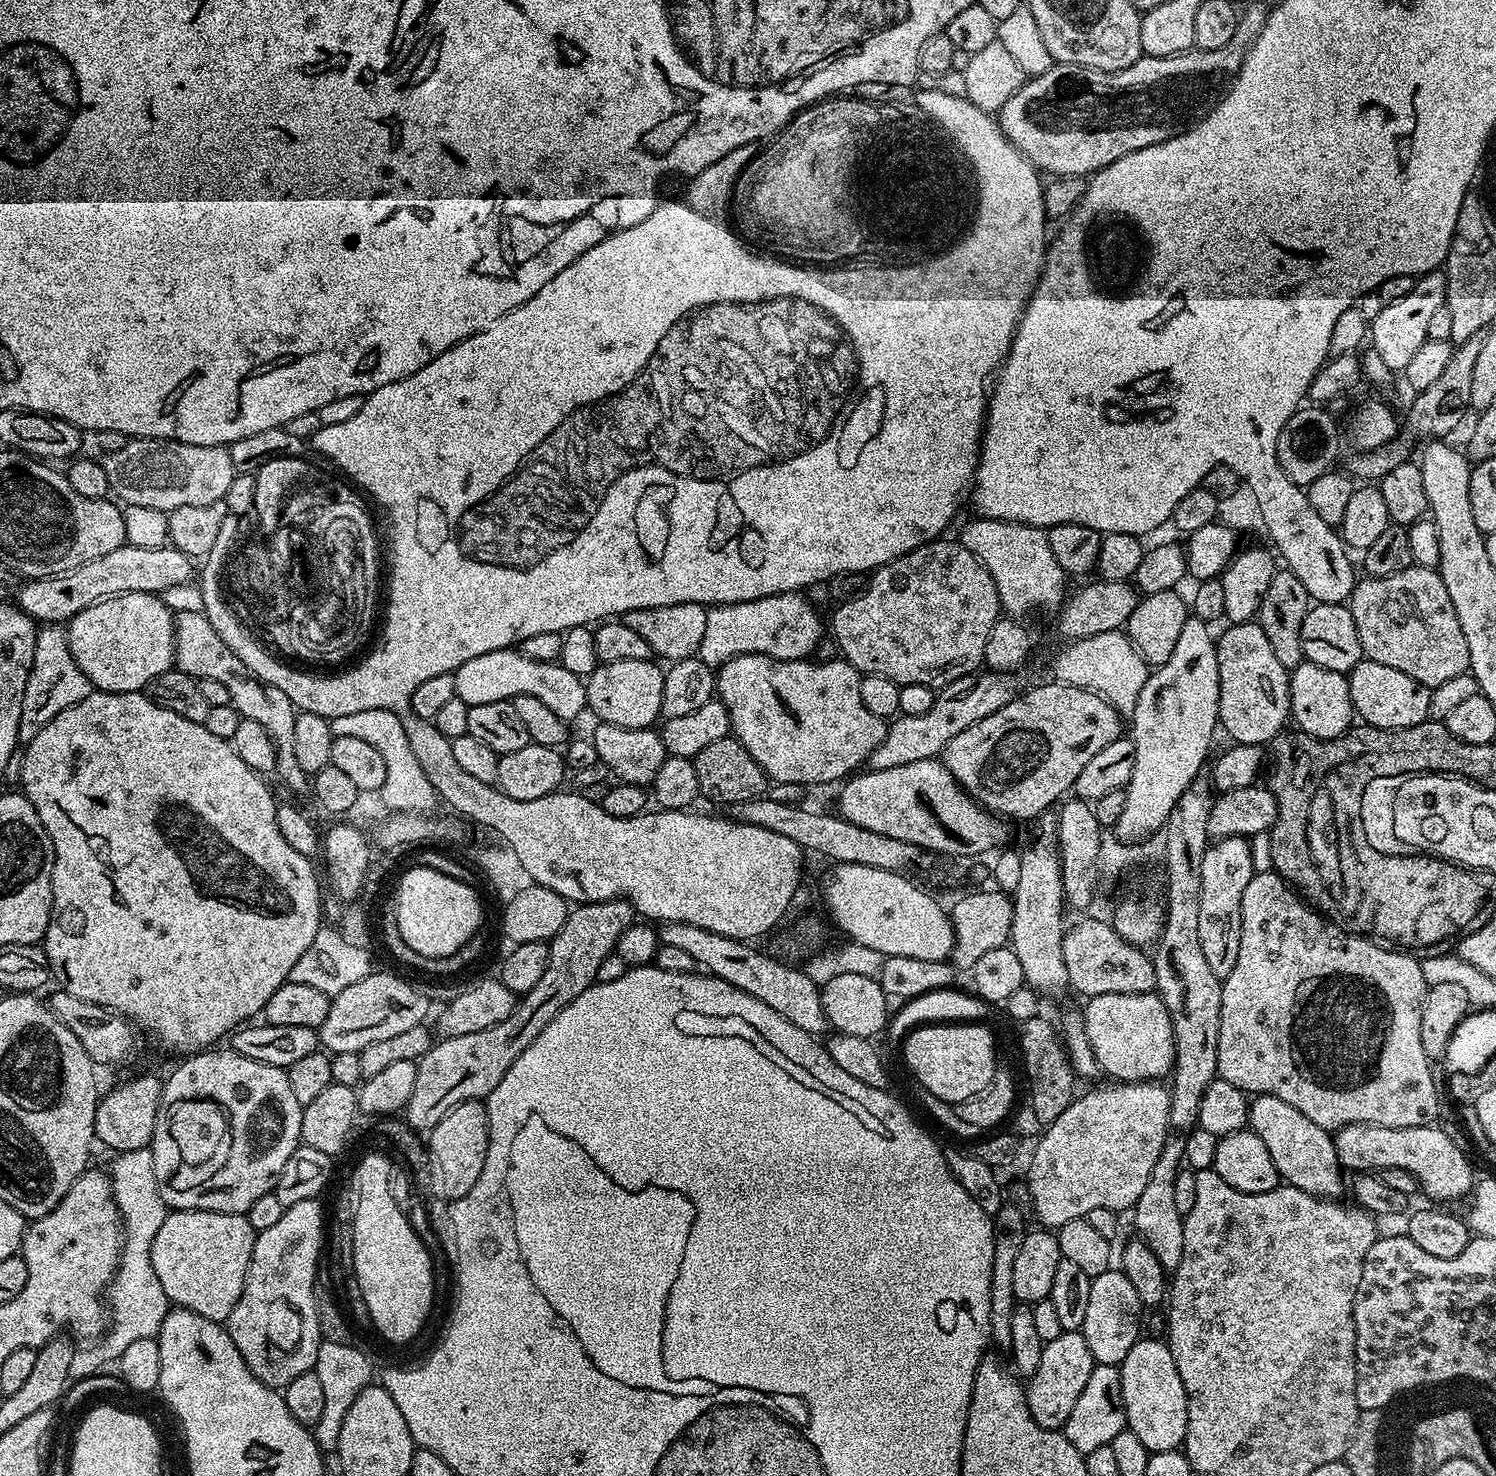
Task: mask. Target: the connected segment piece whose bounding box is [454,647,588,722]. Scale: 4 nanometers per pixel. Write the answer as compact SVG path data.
M515 647L494 650L490 654L478 654L478 658L470 658L470 662L462 662L454 673L456 677L456 697L466 702L469 708L482 706L482 702L502 702L513 700L516 696L533 696L558 714L566 722L581 711L585 711L588 703L588 690L581 677L570 674L559 662L536 662L534 658L526 658Z

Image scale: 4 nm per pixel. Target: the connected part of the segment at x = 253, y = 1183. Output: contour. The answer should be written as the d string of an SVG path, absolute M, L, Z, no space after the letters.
M205 1050L181 1059L184 1061L164 1080L162 1098L158 1106L158 1122L154 1122L154 1138L150 1145L154 1154L154 1178L158 1182L158 1190L169 1209L182 1212L244 1214L250 1206L254 1206L254 1202L258 1202L258 1198L262 1198L262 1194L275 1189L276 1180L282 1174L282 1166L286 1166L290 1154L294 1154L294 1150L300 1147L304 1105L300 1104L298 1098L294 1098L294 1094L290 1091L290 1078L285 1069L266 1066L266 1062L254 1062L254 1058L242 1058L242 1054L231 1050L216 1051L220 1050Z

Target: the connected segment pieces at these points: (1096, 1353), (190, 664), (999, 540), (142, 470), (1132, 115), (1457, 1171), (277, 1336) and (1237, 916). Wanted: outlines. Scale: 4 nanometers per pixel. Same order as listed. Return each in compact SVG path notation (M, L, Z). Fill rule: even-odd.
M1111 1268L1093 1277L1090 1286L1089 1307L1081 1332L1086 1338L1093 1361L1099 1365L1117 1367L1125 1360L1130 1347L1140 1338L1140 1320L1144 1307L1134 1286L1126 1278L1123 1269Z
M179 613L174 620L176 626L176 659L175 667L181 672L190 674L196 680L202 678L214 678L217 682L223 682L226 690L230 690L230 698L232 699L232 707L236 708L241 717L245 720L253 720L258 722L260 726L265 728L272 735L276 742L276 770L275 775L280 776L285 786L292 792L307 793L310 788L309 773L302 770L302 766L298 766L298 758L294 754L294 722L296 721L297 709L290 702L290 698L286 698L286 694L282 694L282 690L277 690L275 686L269 684L261 684L260 680L250 670L246 670L246 665L242 663L242 658L238 658L238 654L234 654L234 650L230 650L230 646L226 646L226 642L222 642L222 637L214 631L214 626L210 626L210 622L204 613Z
M975 519L958 533L959 542L986 566L990 578L994 578L1001 609L1013 617L1023 617L1023 612L1030 611L1032 604L1040 600L1040 580L1048 580L1052 572L1060 572L1058 558L1054 558L1054 550L1050 550L1048 533L1043 528L1009 520Z
M132 438L120 450L104 454L102 463L111 495L117 501L165 514L178 510L178 506L210 506L223 500L238 474L227 447L194 446L177 440Z
M1248 4L1239 13L1236 29L1234 30L1234 38L1230 38L1230 42L1226 42L1226 46L1222 46L1218 50L1202 50L1195 47L1190 52L1182 54L1174 54L1173 56L1146 56L1141 55L1138 62L1134 62L1130 66L1126 66L1126 70L1118 70L1117 72L1103 72L1102 70L1094 70L1086 66L1078 66L1077 64L1057 64L1053 63L1052 67L1044 73L1038 73L1031 78L1025 79L1021 88L1013 94L1005 105L1001 106L998 111L998 123L1000 132L1018 149L1021 154L1028 159L1030 163L1036 167L1036 171L1041 174L1047 174L1049 177L1064 176L1080 176L1083 178L1091 177L1093 172L1102 170L1106 166L1110 166L1110 162L1118 162L1118 158L1122 158L1126 154L1130 154L1134 150L1142 150L1146 146L1154 146L1166 142L1170 138L1174 138L1183 132L1189 132L1191 128L1198 122L1202 122L1212 113L1216 107L1218 93L1227 89L1233 78L1238 74L1238 70L1242 66L1242 62L1248 53L1248 47L1258 38L1258 34L1262 30L1262 26L1266 22L1269 5L1264 4Z
M1347 1124L1335 1129L1332 1137L1334 1150L1338 1154L1338 1162L1341 1169L1349 1170L1353 1173L1370 1172L1379 1173L1386 1168L1397 1168L1406 1170L1418 1185L1419 1191L1425 1192L1429 1196L1429 1201L1444 1202L1440 1200L1460 1200L1471 1193L1474 1187L1474 1175L1472 1176L1472 1164L1468 1161L1468 1156L1463 1152L1461 1145L1452 1141L1442 1129L1432 1124L1422 1126L1406 1126L1405 1128L1391 1128L1390 1126L1374 1126L1373 1124Z
M314 1199L285 1208L282 1222L256 1233L250 1266L244 1279L244 1292L226 1321L230 1338L234 1346L238 1346L238 1354L242 1354L246 1366L258 1379L277 1390L283 1390L298 1374L313 1371L322 1341L316 1309L316 1263L320 1260L320 1247L326 1244L324 1212L320 1203L319 1199Z
M1231 836L1221 840L1212 840L1206 850L1206 858L1202 858L1202 894L1198 898L1198 939L1202 942L1202 955L1210 970L1221 978L1234 970L1234 962L1238 962L1238 942L1242 934L1242 894L1246 886L1250 886L1250 878L1254 875L1252 868L1252 848L1242 836Z

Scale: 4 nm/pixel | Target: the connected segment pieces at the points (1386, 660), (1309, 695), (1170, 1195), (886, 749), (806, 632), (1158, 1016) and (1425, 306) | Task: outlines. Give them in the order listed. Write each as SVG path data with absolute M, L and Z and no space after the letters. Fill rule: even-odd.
M1413 566L1398 574L1357 579L1350 607L1367 659L1402 670L1430 689L1469 671L1466 634L1462 634L1454 602L1450 602L1446 582L1437 569Z
M1302 663L1291 669L1288 677L1290 690L1290 716L1299 731L1319 740L1336 740L1354 724L1354 709L1350 686L1345 673L1326 670L1326 666Z
M1169 1138L1164 1141L1162 1154L1158 1154L1158 1162L1154 1162L1154 1170L1150 1170L1150 1182L1142 1190L1136 1207L1131 1209L1130 1217L1136 1223L1135 1235L1150 1246L1150 1250L1162 1262L1165 1270L1174 1270L1178 1262L1182 1262L1182 1230L1184 1217L1178 1214L1178 1206L1174 1203L1174 1178L1184 1164L1183 1139Z
M980 670L971 676L963 676L950 682L936 692L936 701L926 714L897 716L888 724L886 738L870 754L867 767L871 770L890 770L890 766L906 766L909 762L935 760L943 753L946 742L957 734L962 734L966 726L982 722L994 710L1002 710L1006 702L1015 700L1018 695L1016 684L1007 671Z
M799 592L774 594L766 598L754 598L754 602L734 602L733 604L714 604L706 614L706 630L702 637L702 646L698 658L719 669L732 656L762 654L775 660L802 660L813 655L812 651L820 644L820 635L825 635L826 624L820 621L816 608L807 600L807 595Z
M1155 992L1098 994L1085 1004L1082 1015L1086 1038L1090 1038L1094 1058L1105 1077L1116 1082L1155 1081L1171 1073L1176 1062L1174 1030L1168 1007L1160 996Z
M1443 271L1428 272L1419 277L1410 293L1405 298L1396 299L1394 303L1385 304L1370 322L1370 344L1381 362L1390 372L1402 372L1407 363L1414 358L1415 351L1428 339L1427 325L1435 311L1444 307L1446 280Z

